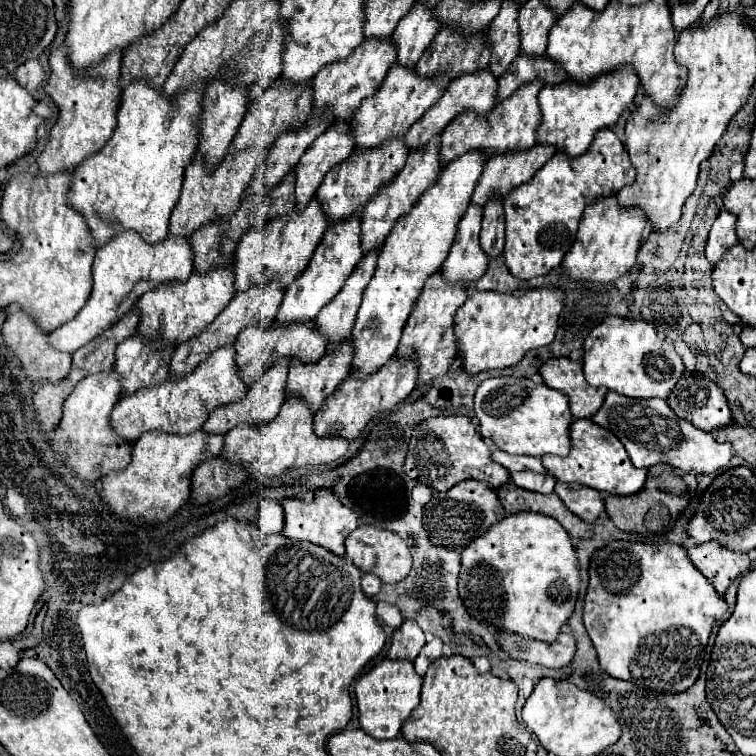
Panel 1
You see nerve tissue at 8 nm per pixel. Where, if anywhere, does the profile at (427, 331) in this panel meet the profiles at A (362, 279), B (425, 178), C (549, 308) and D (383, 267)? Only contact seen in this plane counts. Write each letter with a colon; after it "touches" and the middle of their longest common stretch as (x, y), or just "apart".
A: apart
B: apart
C: touches (454, 322)
D: touches (412, 310)

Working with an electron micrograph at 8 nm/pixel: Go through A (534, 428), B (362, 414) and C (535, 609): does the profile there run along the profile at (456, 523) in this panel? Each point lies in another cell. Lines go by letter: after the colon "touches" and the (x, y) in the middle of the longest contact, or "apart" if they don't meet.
A: apart
B: apart
C: touches (482, 534)

